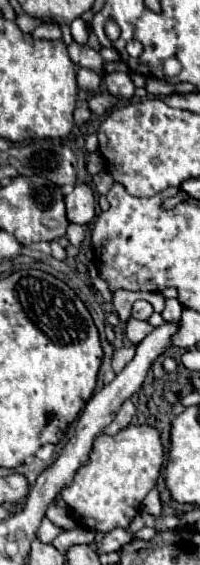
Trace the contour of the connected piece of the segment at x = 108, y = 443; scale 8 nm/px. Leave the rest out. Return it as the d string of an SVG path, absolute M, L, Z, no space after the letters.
M129 425L117 435L101 433L89 453L89 461L77 469L73 481L61 489L73 519L87 529L109 533L115 527L129 527L145 495L157 485L163 467L163 443L153 425Z

